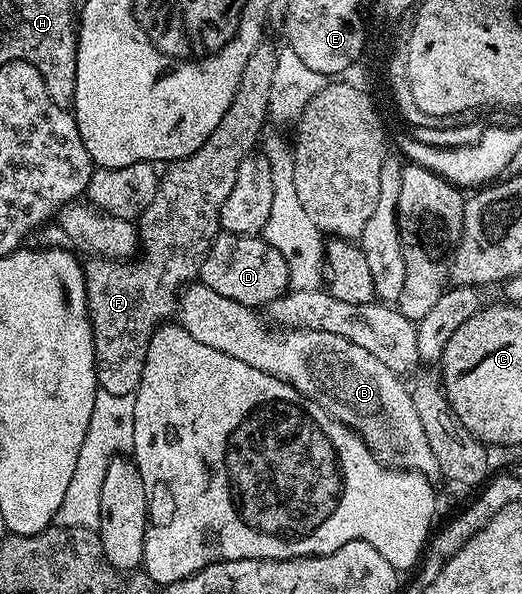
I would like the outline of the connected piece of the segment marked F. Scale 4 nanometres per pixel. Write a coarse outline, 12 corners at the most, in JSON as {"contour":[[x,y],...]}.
{"contour":[[276,45],[217,130],[162,169],[141,255],[83,264],[95,379],[141,382],[151,335],[221,231],[269,120]]}

